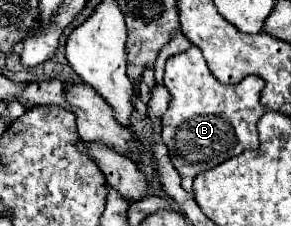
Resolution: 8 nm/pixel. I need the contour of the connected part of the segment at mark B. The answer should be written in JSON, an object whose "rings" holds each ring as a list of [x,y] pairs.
{"rings":[[[191,46],[167,60],[163,82],[173,96],[173,102],[163,114],[163,140],[169,148],[171,164],[181,174],[187,192],[191,192],[191,184],[199,172],[235,158],[245,150],[259,148],[257,120],[265,114],[265,108],[259,102],[265,86],[261,78],[247,76],[233,86],[219,84],[211,76],[201,50]]]}

